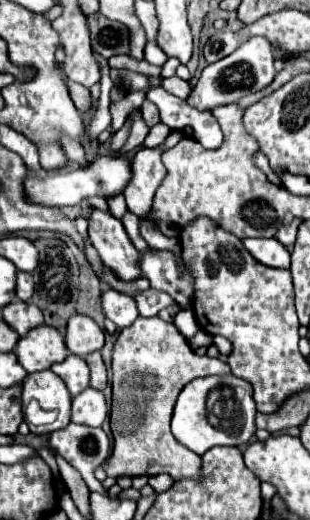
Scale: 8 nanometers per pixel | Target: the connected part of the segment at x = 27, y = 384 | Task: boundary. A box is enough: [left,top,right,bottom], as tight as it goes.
[22,369,70,433]

